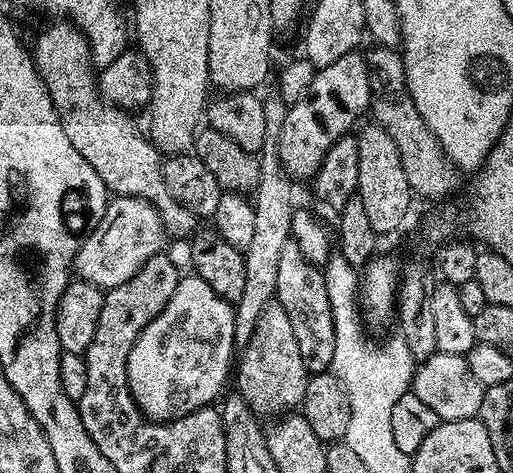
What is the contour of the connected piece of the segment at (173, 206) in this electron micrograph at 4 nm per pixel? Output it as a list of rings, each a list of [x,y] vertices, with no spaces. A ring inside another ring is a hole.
[[[56,19],[53,25],[48,25],[36,37],[36,46],[31,46],[32,59],[36,63],[36,70],[41,79],[46,83],[50,99],[60,116],[62,131],[66,131],[66,139],[70,139],[74,151],[98,171],[98,179],[109,191],[109,194],[117,197],[140,197],[143,201],[150,201],[158,211],[158,215],[164,224],[165,234],[169,238],[185,237],[191,238],[198,229],[198,219],[182,203],[170,195],[170,191],[164,182],[164,167],[162,164],[162,154],[151,140],[146,136],[145,130],[140,129],[132,122],[133,114],[120,108],[119,105],[108,101],[100,96],[98,88],[98,73],[94,68],[94,54],[91,45],[88,44],[87,37],[81,29],[76,28],[67,19]]]

